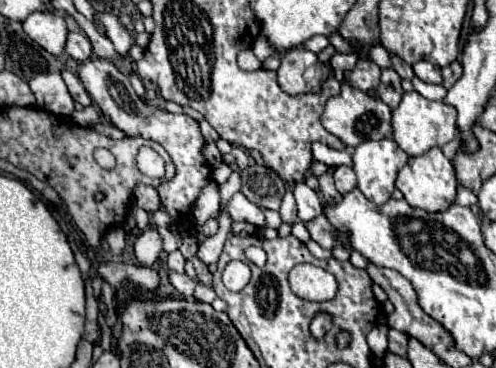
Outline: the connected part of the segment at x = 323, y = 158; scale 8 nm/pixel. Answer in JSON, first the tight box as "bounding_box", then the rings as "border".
{"bounding_box":[313,143,351,165],"border":[[[313,143],[313,159],[319,161],[319,163],[325,163],[325,165],[351,165],[351,159],[349,159],[349,153],[343,149],[343,151],[337,151],[337,149],[331,149],[323,143]]]}

